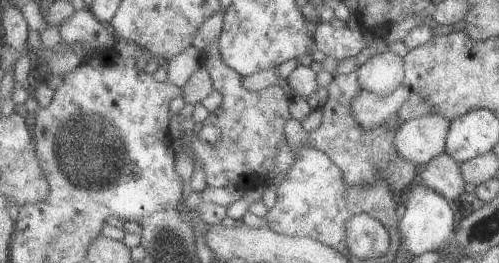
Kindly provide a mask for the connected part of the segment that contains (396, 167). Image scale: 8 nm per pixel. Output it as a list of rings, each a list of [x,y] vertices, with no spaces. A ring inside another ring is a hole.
[[[357,70],[347,74],[339,74],[328,85],[328,97],[321,107],[323,122],[306,135],[306,143],[318,148],[333,158],[334,163],[343,171],[348,188],[360,184],[373,184],[378,177],[386,177],[387,182],[396,195],[401,196],[414,181],[418,166],[404,159],[397,150],[395,139],[397,129],[404,121],[397,115],[398,126],[390,131],[386,123],[373,130],[365,130],[351,115],[351,101],[359,94],[361,85]]]

